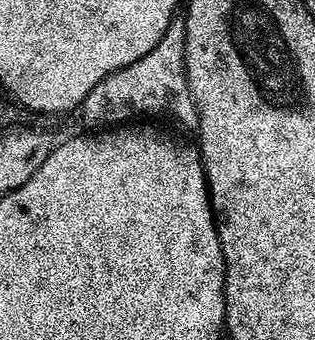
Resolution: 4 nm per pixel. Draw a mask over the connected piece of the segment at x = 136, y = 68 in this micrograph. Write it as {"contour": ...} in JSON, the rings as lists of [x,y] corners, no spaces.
{"contour":[[[174,18],[169,28],[163,33],[159,45],[151,49],[139,61],[119,69],[115,73],[105,75],[79,108],[79,116],[89,129],[105,129],[110,125],[121,125],[132,115],[165,115],[172,121],[181,113],[181,103],[185,94],[190,91],[189,82],[185,76],[185,20]]]}

